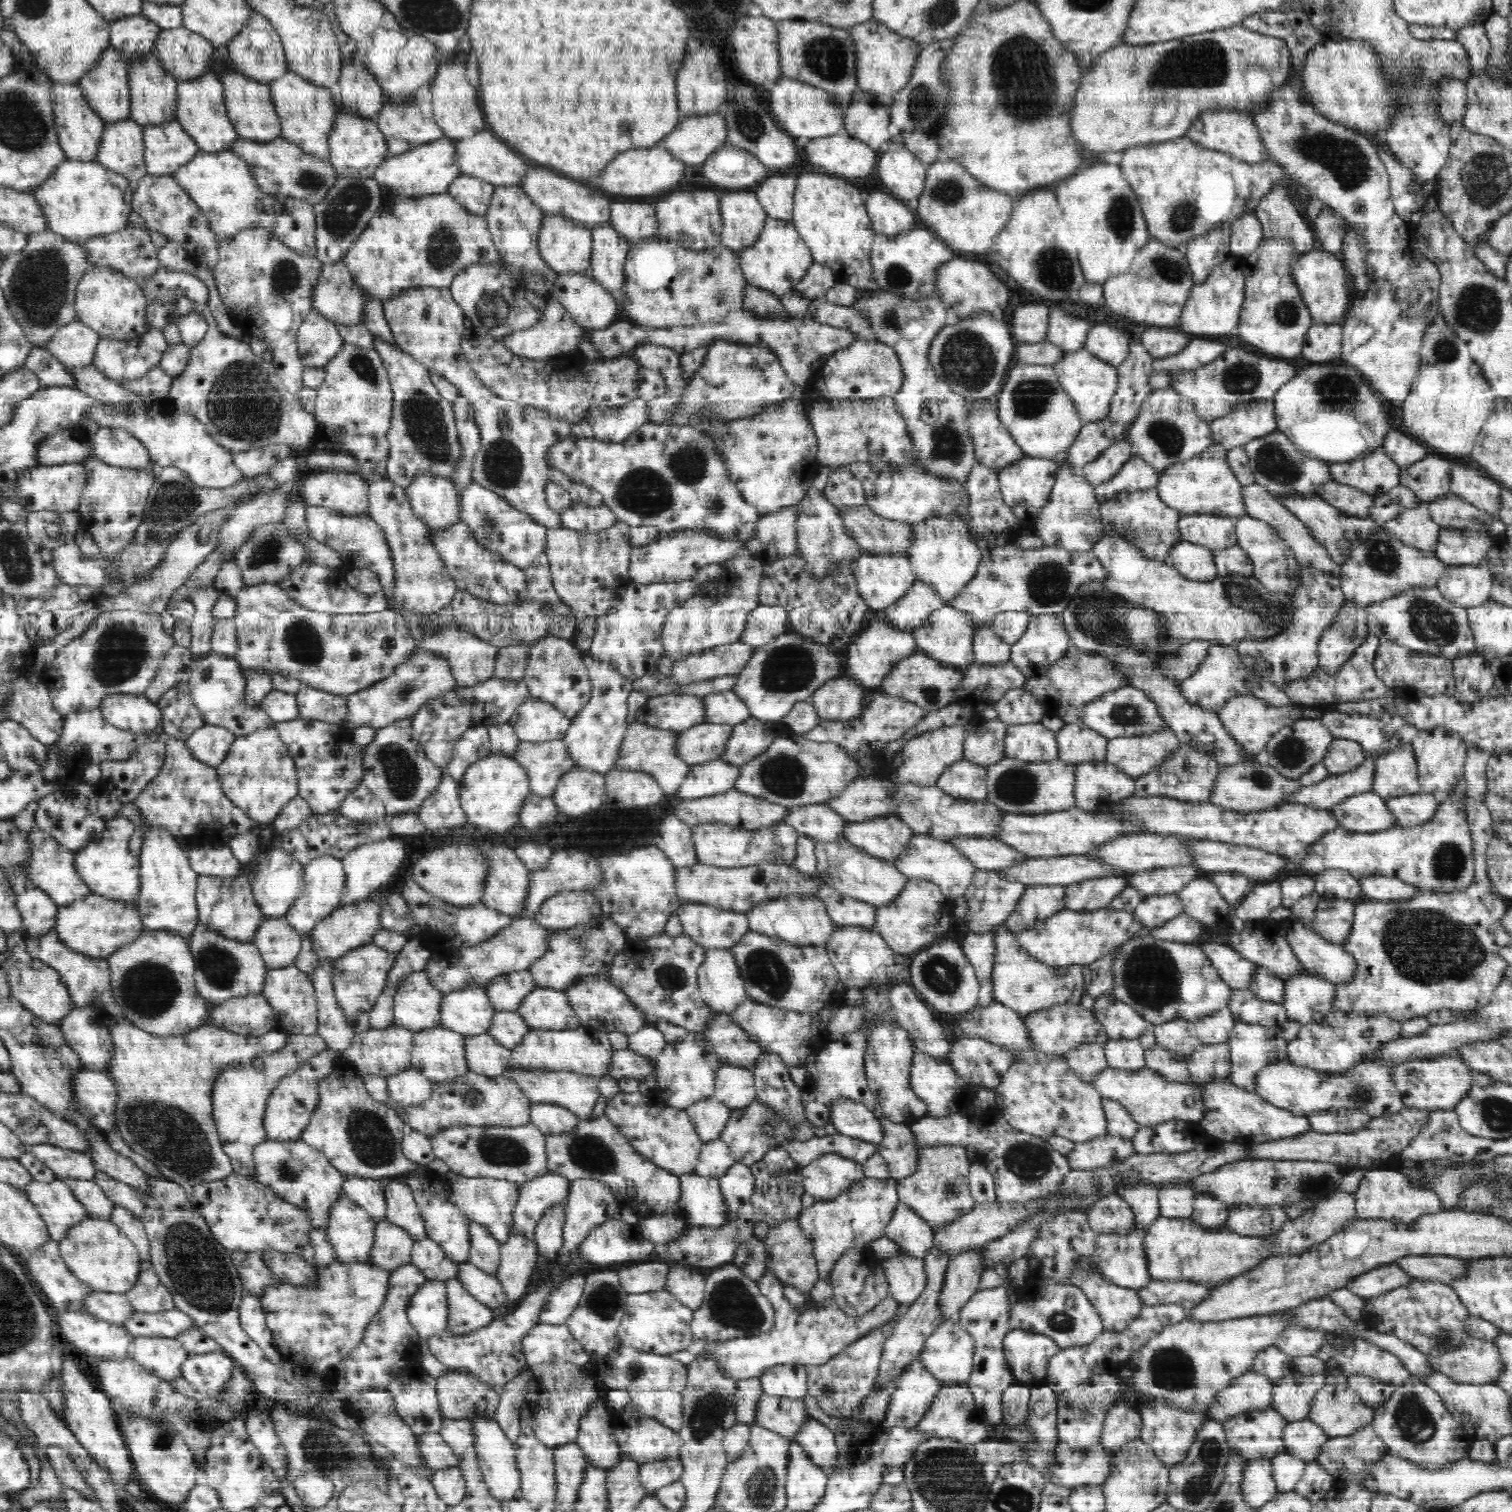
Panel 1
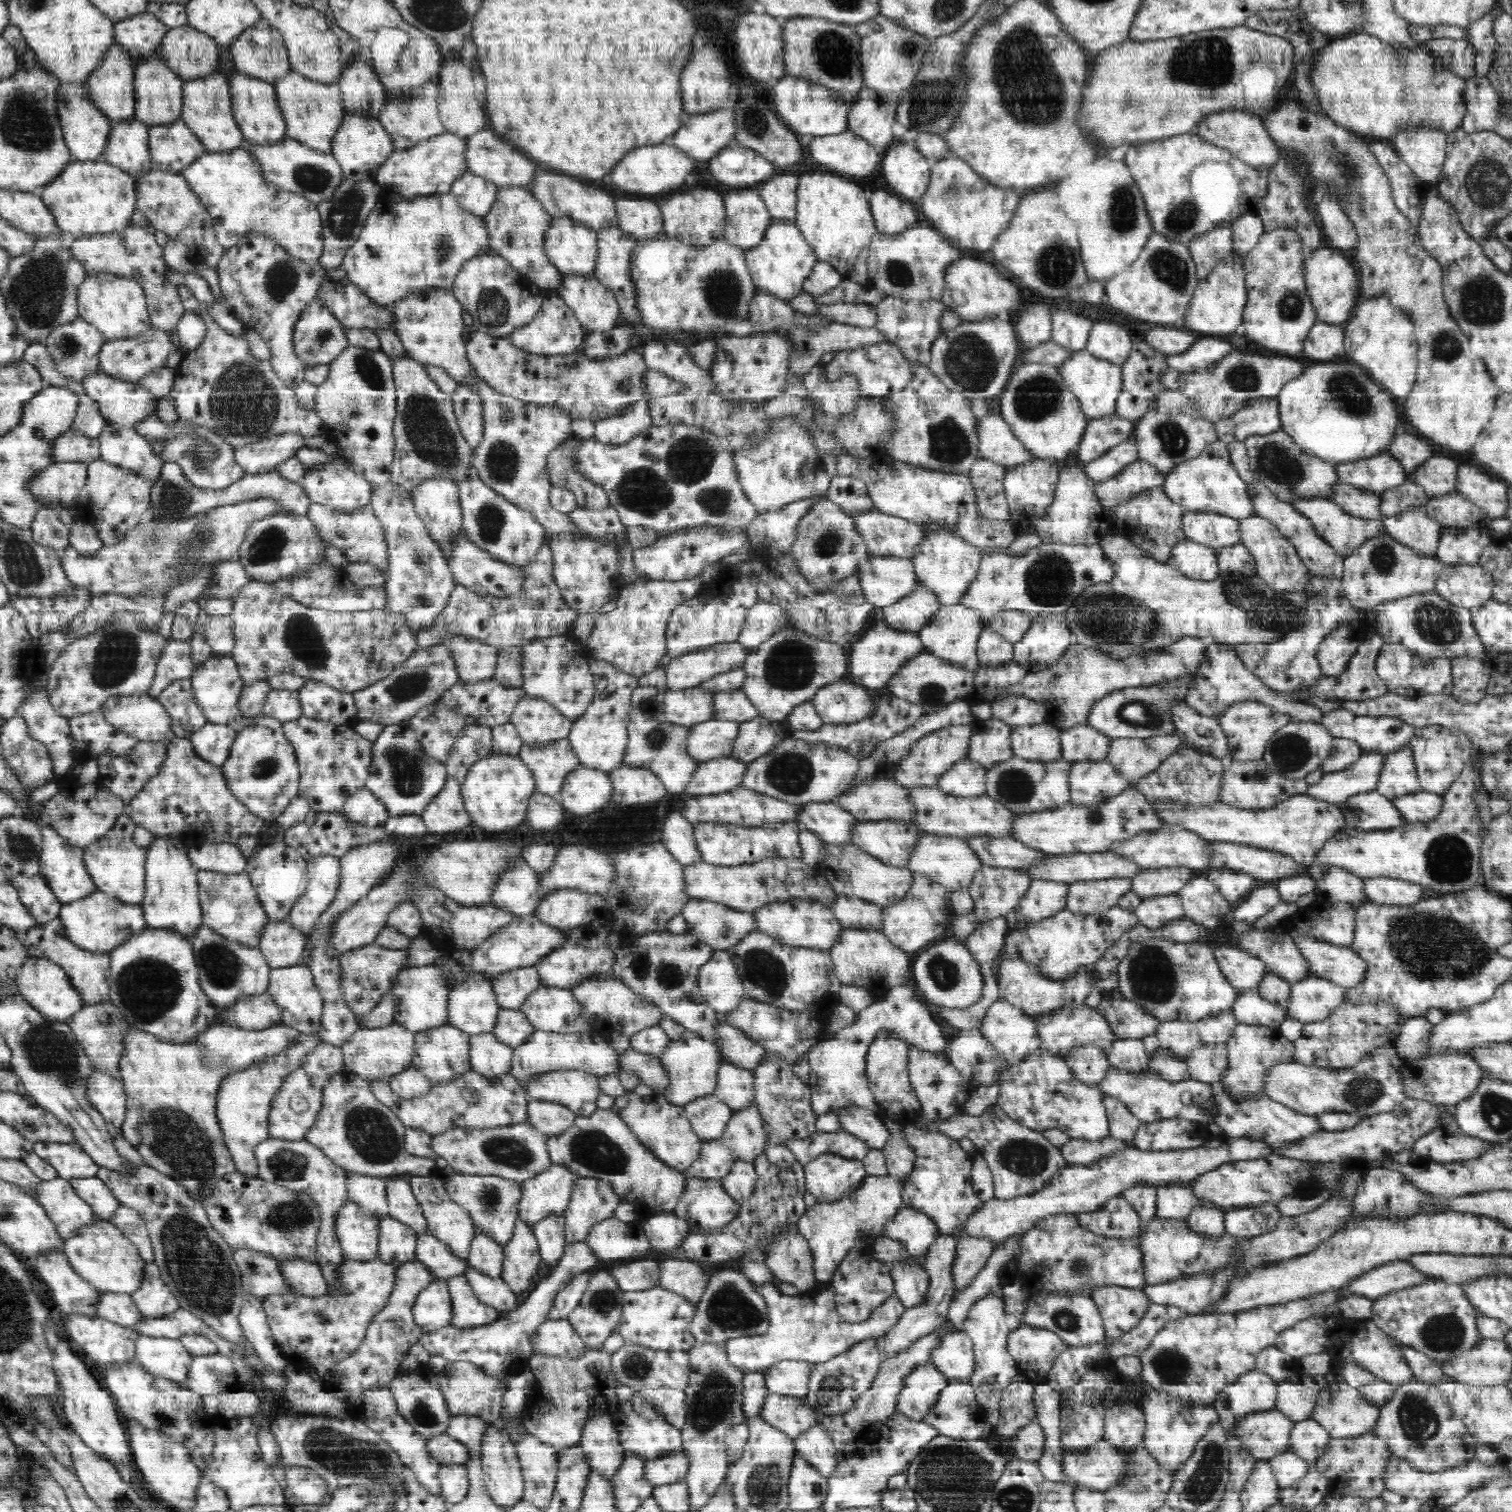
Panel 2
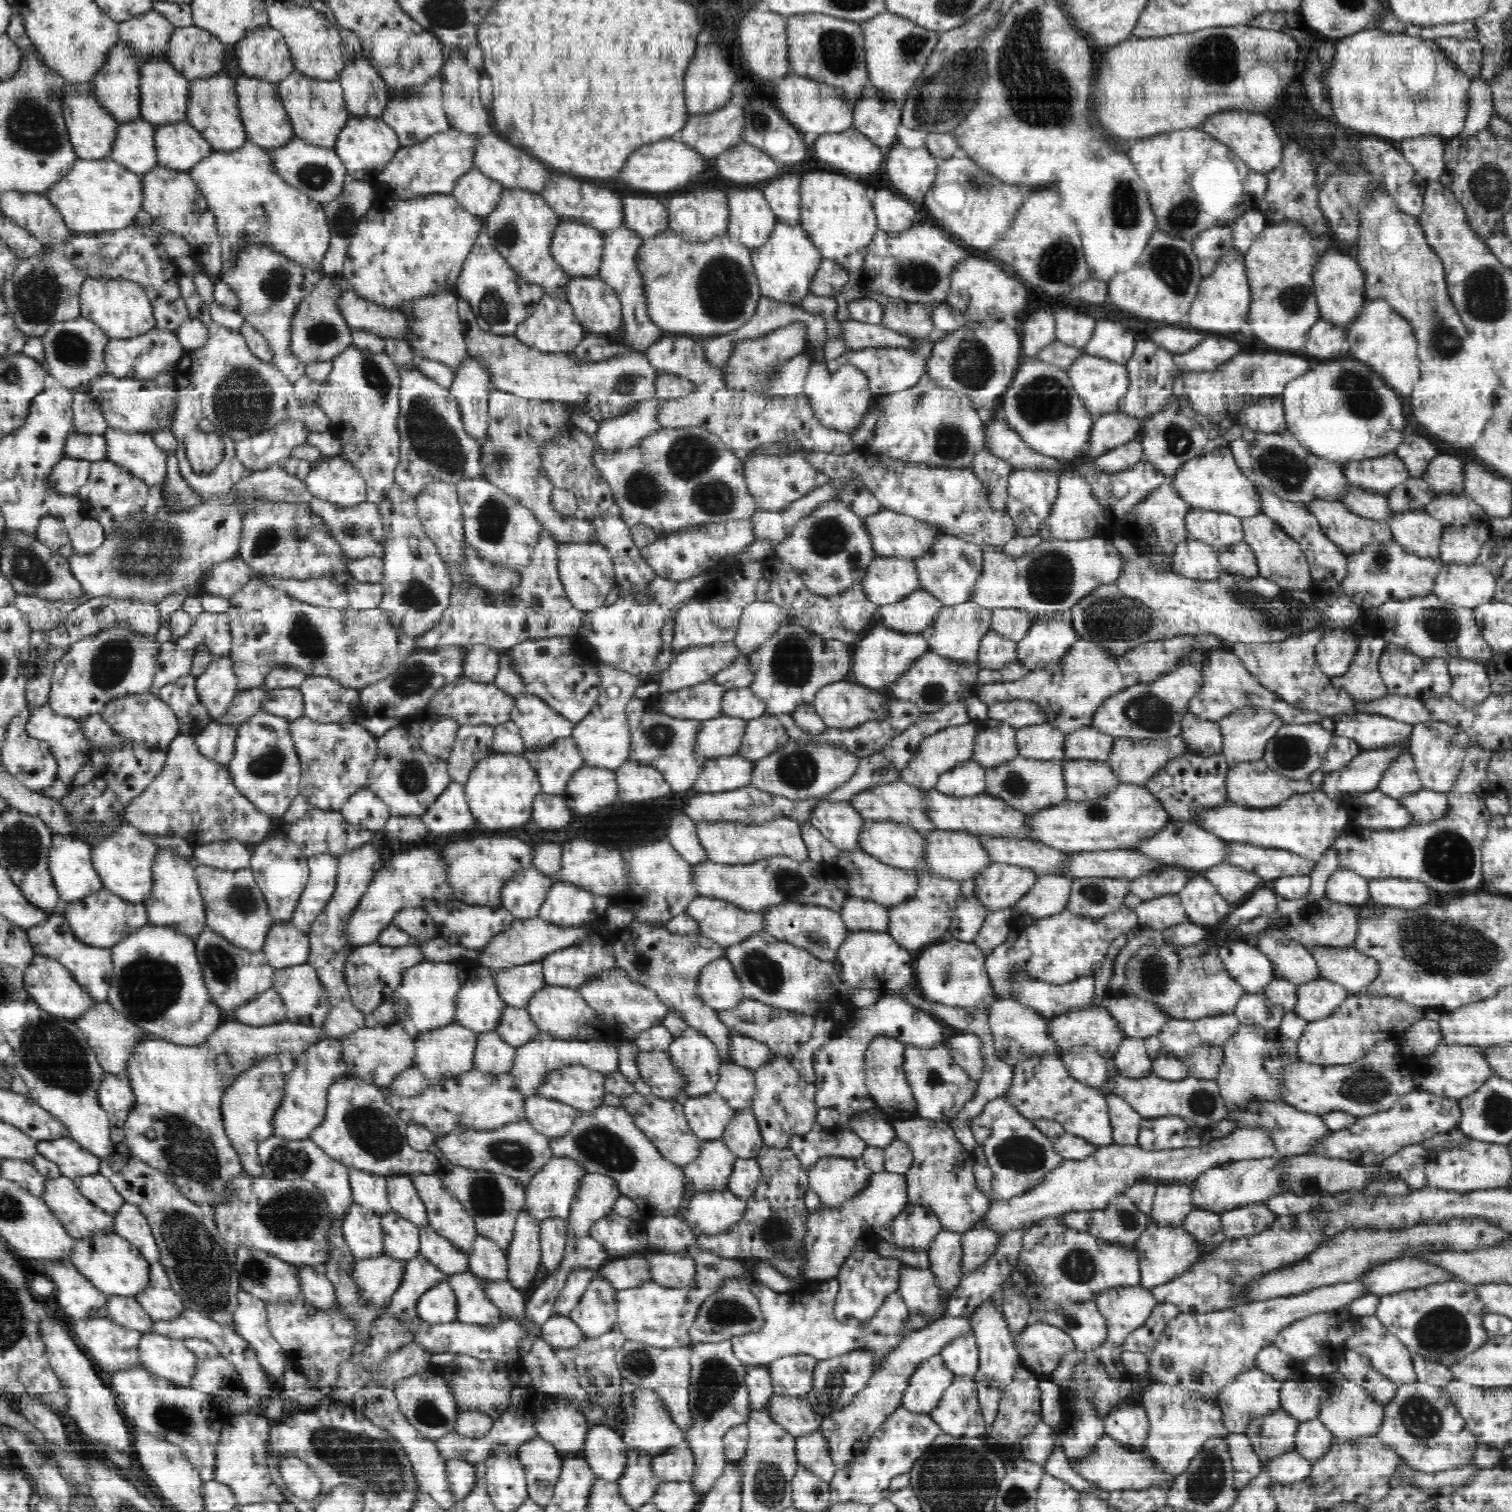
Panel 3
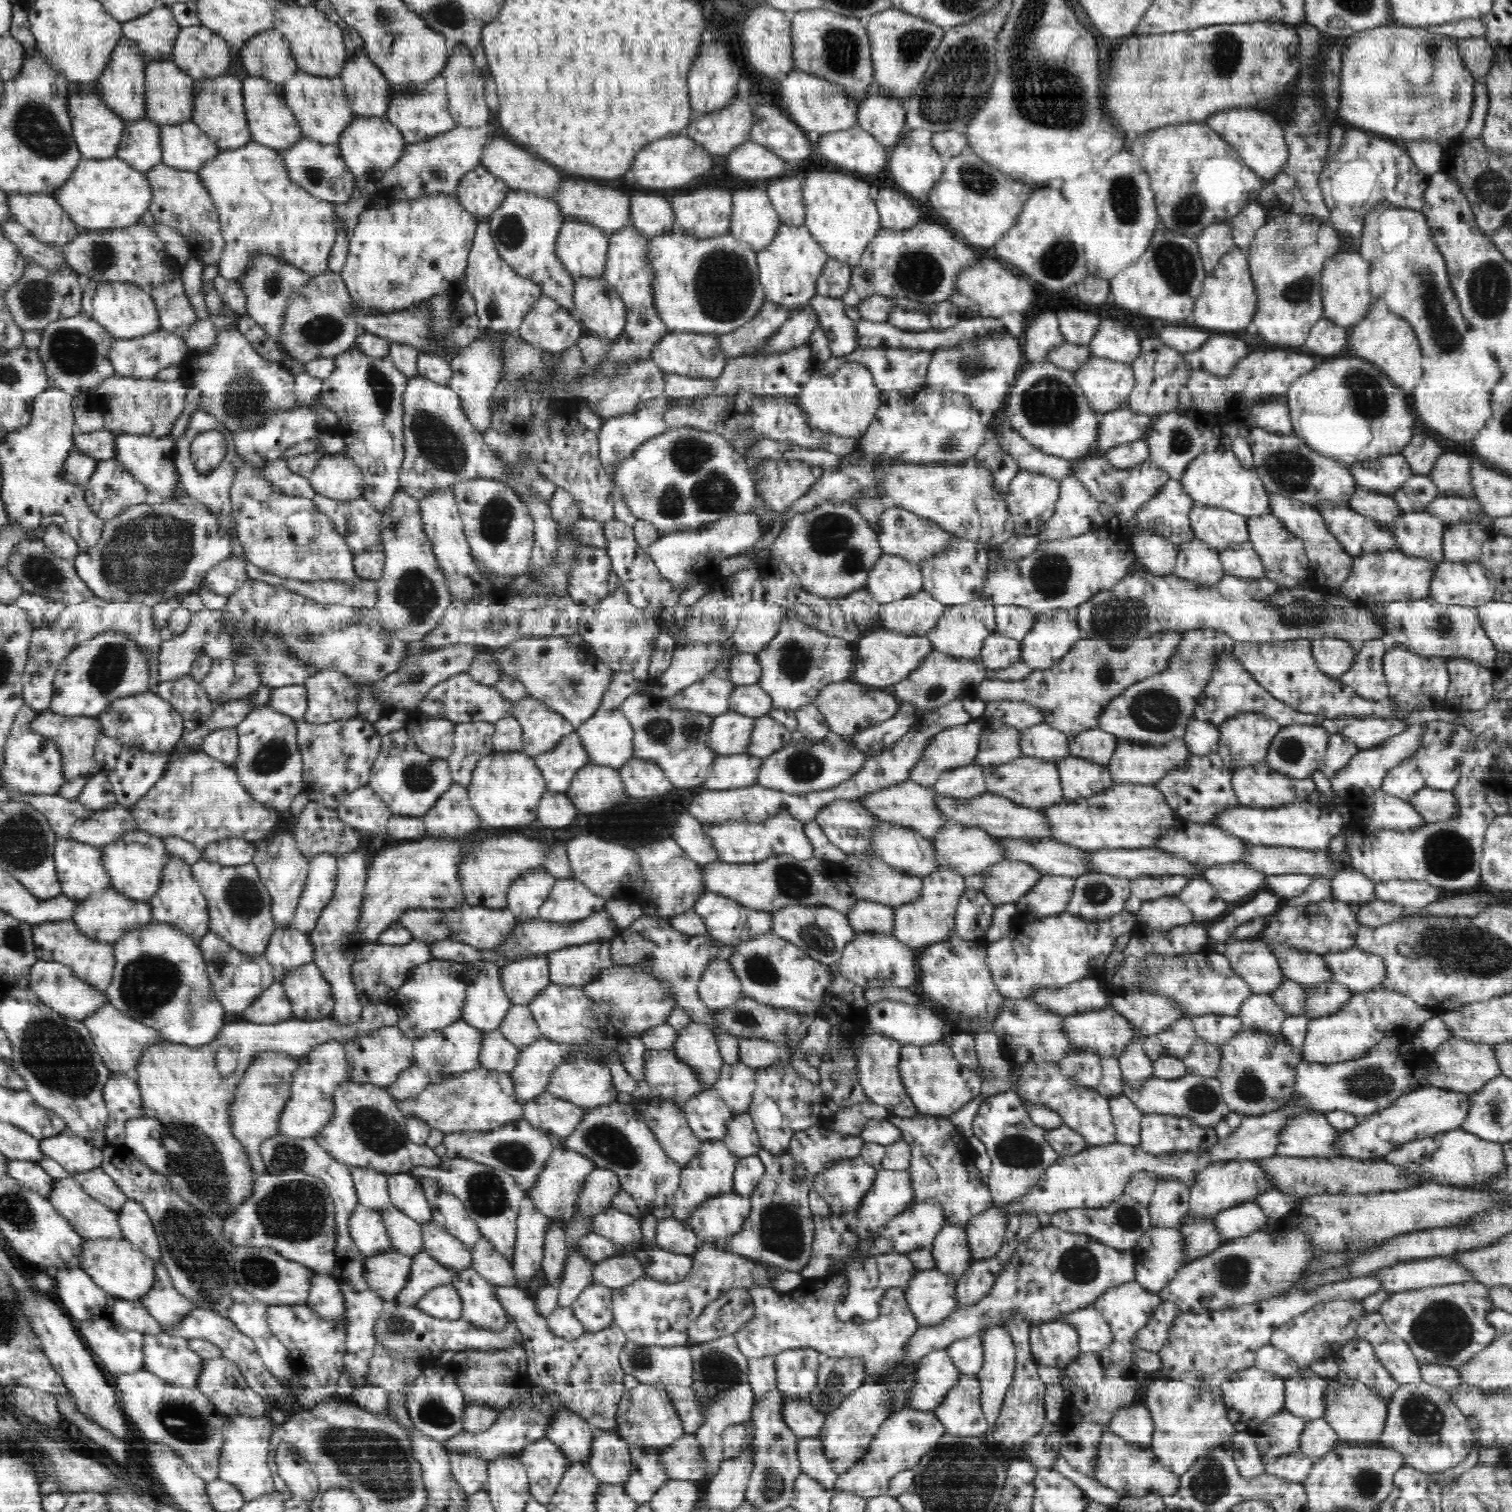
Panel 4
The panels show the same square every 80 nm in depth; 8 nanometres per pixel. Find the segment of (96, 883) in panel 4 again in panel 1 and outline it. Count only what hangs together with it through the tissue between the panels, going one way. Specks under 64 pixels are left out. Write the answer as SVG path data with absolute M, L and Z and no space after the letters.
M36 826L28 834L28 841L30 841L29 857L27 858L29 863L25 866L25 875L34 886L45 892L58 907L73 903L74 900L82 899L90 894L89 888L82 882L81 876L75 869L76 851L60 847L54 838Z

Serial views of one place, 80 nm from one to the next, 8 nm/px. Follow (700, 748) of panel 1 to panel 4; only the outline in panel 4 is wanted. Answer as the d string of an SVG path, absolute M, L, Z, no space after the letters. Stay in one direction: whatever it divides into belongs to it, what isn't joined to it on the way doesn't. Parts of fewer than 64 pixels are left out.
M725 712L712 719L707 745L716 755L744 753L753 733L754 719L739 712Z

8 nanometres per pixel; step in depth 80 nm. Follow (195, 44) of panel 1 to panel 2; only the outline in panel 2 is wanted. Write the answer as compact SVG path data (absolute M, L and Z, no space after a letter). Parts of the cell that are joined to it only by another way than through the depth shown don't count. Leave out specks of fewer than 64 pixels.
M191 26L168 29L161 45L162 60L184 81L211 75L218 66L218 43Z

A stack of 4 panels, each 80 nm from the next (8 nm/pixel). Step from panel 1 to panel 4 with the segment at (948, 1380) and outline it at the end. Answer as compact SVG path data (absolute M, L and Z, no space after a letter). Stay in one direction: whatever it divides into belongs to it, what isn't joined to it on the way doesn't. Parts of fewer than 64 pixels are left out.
M979 1335L955 1340L945 1349L961 1374L975 1375L982 1368L983 1348Z

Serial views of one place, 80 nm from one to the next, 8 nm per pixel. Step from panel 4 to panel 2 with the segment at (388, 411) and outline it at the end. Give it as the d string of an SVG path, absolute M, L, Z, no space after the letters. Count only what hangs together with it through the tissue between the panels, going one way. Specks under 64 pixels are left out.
M376 328L373 332L380 341L379 350L368 350L349 345L340 356L330 363L327 380L317 385L314 409L324 421L326 432L333 436L344 458L352 469L363 473L372 488L391 481L389 466L395 453L394 420L397 414L397 394L392 374L392 360L396 354L406 356L402 341L393 330Z

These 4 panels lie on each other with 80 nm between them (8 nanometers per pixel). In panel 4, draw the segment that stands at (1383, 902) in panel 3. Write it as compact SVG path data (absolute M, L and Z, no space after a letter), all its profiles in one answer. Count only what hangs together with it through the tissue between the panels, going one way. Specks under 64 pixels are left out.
M1398 880L1375 883L1375 898L1408 910L1418 910L1437 901L1442 889L1426 881Z

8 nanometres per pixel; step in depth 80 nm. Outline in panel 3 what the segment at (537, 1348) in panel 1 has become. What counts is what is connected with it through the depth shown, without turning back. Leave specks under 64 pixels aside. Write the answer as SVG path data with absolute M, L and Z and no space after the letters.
M553 1315L541 1327L540 1335L552 1348L574 1348L584 1337L581 1328L568 1315Z

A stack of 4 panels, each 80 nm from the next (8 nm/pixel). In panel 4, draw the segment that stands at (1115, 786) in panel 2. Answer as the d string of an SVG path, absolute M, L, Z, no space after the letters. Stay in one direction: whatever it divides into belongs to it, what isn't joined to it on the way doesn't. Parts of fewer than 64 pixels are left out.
M1070 755L1056 760L1056 764L1066 801L1091 798L1113 786L1106 765L1098 765Z

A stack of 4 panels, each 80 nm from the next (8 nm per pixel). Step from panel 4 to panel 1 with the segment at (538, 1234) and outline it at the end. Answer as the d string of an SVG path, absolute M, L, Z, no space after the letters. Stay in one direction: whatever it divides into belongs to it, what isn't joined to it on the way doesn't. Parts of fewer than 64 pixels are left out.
M515 1232L500 1245L500 1253L500 1267L494 1276L504 1287L506 1306L495 1310L496 1317L500 1317L507 1306L526 1296L539 1256L536 1242Z

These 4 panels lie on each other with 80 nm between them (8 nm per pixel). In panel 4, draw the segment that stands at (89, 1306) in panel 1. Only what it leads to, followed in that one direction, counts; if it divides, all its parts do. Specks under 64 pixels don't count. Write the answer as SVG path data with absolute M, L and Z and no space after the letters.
M116 1298L112 1318L118 1326L141 1332L144 1335L160 1334L164 1328L146 1311L138 1300L126 1300Z

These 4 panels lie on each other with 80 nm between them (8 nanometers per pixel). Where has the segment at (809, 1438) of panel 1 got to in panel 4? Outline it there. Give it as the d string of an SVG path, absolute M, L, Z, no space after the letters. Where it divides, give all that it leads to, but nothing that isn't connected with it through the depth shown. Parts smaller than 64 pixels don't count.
M817 1436L799 1437L797 1457L801 1464L801 1472L818 1480L824 1488L834 1491L838 1473L824 1455L824 1445Z

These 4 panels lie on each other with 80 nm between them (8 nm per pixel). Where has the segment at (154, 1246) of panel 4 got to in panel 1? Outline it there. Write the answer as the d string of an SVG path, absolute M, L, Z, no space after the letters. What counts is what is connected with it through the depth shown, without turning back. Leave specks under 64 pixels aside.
M115 1205L109 1220L118 1226L136 1246L140 1259L148 1261L150 1259L150 1242L142 1221L131 1210L120 1205Z

